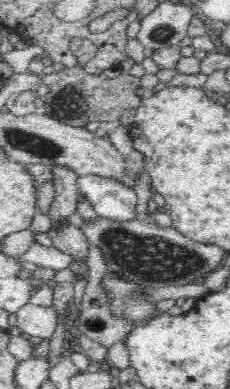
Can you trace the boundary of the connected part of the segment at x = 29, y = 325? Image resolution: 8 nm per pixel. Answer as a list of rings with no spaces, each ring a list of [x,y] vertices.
[[[30,302],[16,309],[16,330],[36,340],[52,337],[58,325],[58,311],[53,305],[34,305]]]

